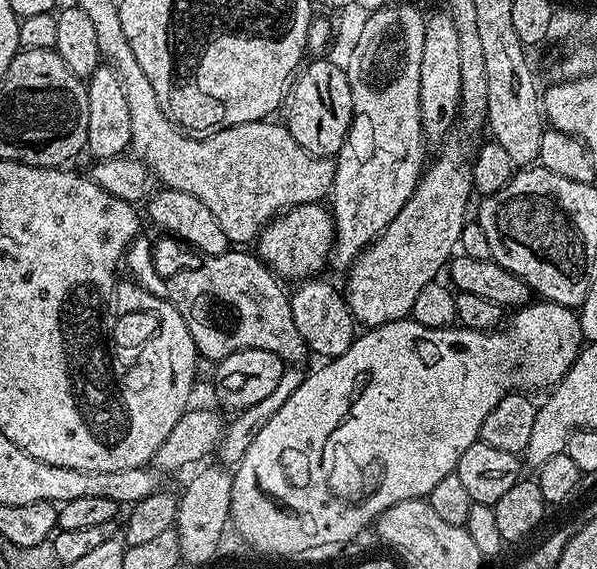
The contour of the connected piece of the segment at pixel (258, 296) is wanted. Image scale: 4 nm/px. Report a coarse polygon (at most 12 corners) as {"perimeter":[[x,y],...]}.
{"perimeter":[[227,249],[165,297],[203,359],[308,358],[289,293],[257,253]]}

